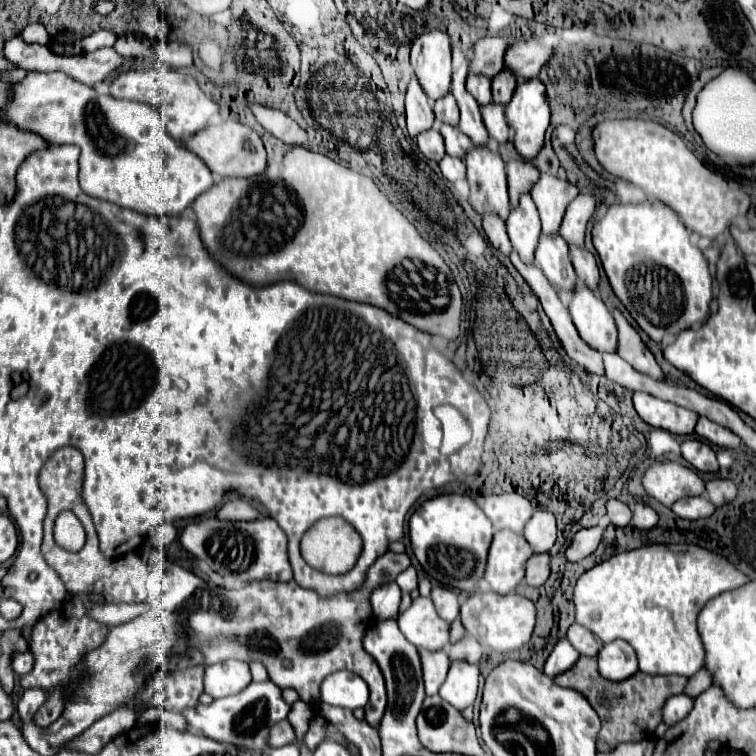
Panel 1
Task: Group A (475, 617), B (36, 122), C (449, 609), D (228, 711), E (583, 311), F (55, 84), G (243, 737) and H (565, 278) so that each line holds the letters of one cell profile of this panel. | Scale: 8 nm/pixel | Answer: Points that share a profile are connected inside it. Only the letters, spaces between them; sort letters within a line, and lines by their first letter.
A
B F
C
D G
E
H

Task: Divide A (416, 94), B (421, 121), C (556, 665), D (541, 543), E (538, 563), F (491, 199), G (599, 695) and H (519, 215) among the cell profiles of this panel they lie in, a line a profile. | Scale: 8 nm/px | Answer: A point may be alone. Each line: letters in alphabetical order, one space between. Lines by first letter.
A B
C
D
E
F
G
H

